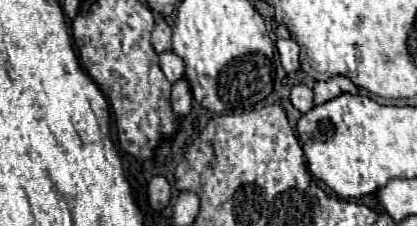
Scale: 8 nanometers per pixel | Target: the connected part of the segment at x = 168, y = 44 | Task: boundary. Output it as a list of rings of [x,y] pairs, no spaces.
[[[166,20],[156,24],[156,28],[152,32],[152,46],[158,54],[166,52],[166,50],[172,50],[172,28],[168,26]]]

